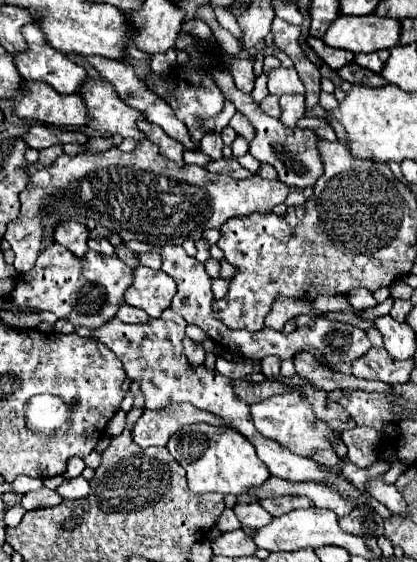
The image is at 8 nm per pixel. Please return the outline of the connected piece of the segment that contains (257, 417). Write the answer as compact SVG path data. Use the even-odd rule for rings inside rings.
M284 391L280 395L272 395L260 403L250 405L250 415L256 425L256 429L266 437L282 447L288 447L292 453L302 455L302 457L312 457L312 451L320 451L320 447L328 447L334 451L332 441L328 439L330 435L340 437L338 431L334 431L328 423L320 421L312 409L312 403L302 391Z

